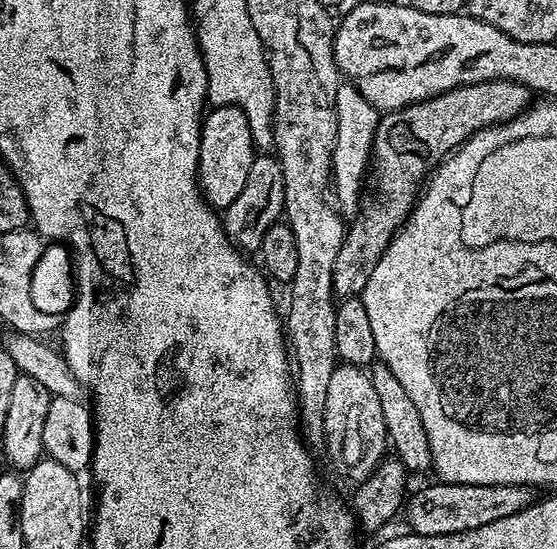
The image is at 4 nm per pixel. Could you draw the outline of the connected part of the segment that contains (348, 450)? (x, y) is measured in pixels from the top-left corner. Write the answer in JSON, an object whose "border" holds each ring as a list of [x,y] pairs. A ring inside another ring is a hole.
{"border":[[[336,365],[333,377],[329,379],[329,388],[325,391],[325,412],[323,413],[323,436],[327,454],[331,462],[347,478],[352,478],[352,483],[358,484],[383,461],[389,450],[385,416],[381,416],[381,403],[377,401],[377,392],[373,388],[370,373],[362,366]]]}

